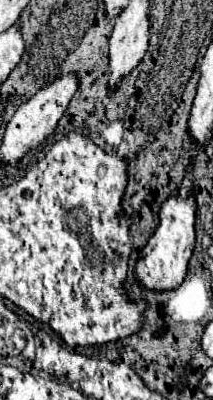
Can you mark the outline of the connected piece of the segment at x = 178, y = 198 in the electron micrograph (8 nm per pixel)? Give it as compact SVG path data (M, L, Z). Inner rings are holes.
M188 190L186 196L184 192L176 192L174 196L170 196L160 210L160 226L156 228L154 236L148 240L148 244L140 250L136 268L134 268L134 276L136 282L144 288L144 290L152 290L152 292L166 292L166 290L174 290L182 284L184 276L186 276L186 266L188 260L192 256L192 248L194 248L194 240L196 240L196 232L194 232L194 222L196 222L196 202L194 202L194 192Z

